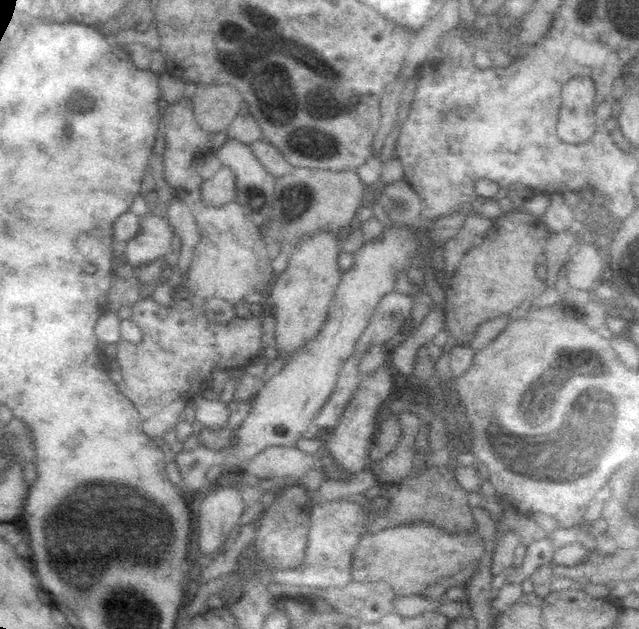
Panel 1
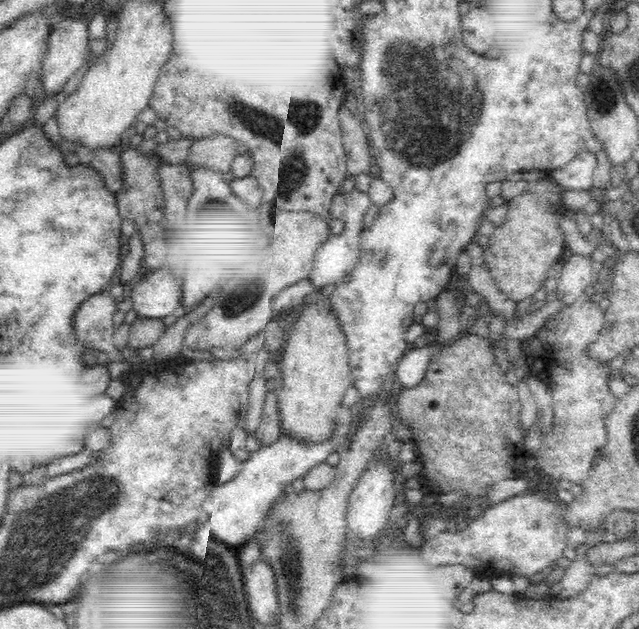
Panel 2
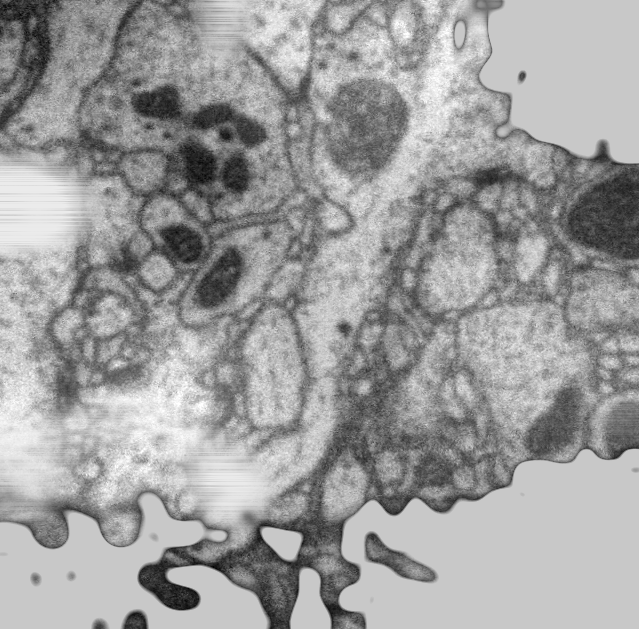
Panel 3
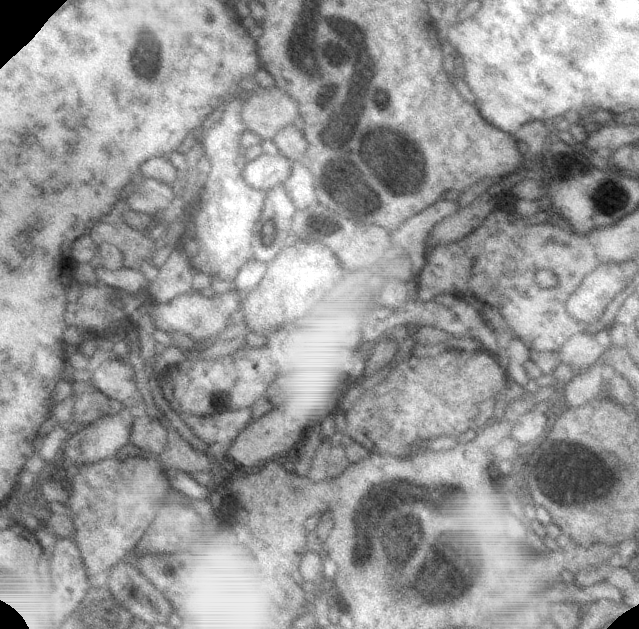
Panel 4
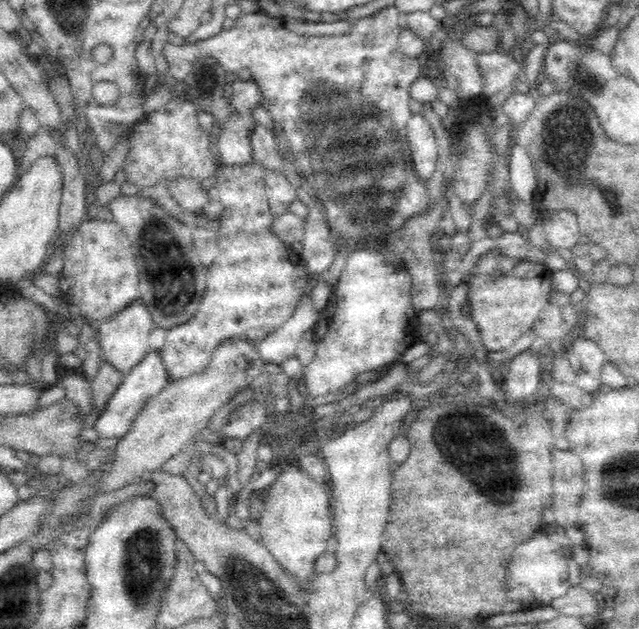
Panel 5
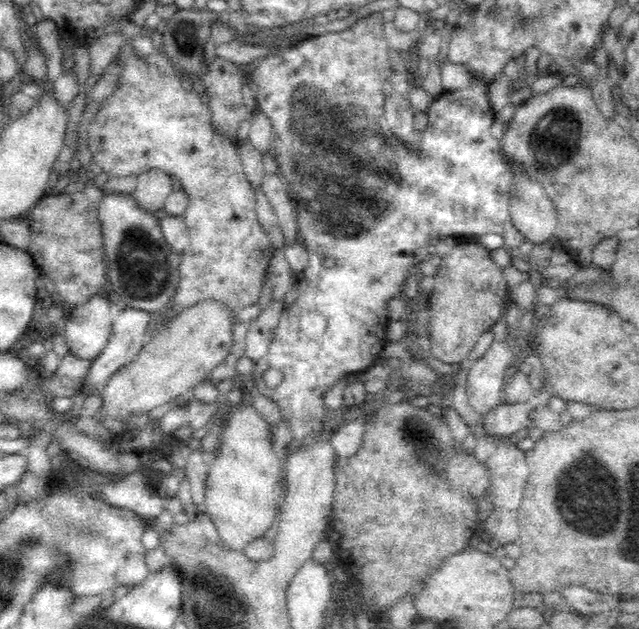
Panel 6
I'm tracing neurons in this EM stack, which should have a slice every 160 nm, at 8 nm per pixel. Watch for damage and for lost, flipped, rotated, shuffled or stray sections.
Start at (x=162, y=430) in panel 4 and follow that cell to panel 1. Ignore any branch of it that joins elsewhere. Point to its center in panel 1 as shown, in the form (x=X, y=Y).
(x=279, y=461)

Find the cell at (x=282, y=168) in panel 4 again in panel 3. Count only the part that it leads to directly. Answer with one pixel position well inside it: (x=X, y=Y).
(x=157, y=272)

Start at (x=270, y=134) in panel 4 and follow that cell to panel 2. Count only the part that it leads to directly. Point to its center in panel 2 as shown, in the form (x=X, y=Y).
(x=217, y=153)

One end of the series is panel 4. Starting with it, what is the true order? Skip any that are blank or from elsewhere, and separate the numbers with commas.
4, 1, 3, 2, 6, 5

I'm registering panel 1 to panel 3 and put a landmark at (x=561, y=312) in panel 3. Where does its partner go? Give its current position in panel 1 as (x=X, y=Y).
(x=591, y=345)

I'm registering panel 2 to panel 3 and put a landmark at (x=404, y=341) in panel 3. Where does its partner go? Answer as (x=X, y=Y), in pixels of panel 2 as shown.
(x=451, y=325)

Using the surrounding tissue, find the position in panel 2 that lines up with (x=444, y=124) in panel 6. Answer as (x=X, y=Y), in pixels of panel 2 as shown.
(x=525, y=59)

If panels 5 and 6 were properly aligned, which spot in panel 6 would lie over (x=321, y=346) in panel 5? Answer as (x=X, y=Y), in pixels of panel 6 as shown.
(x=283, y=340)

